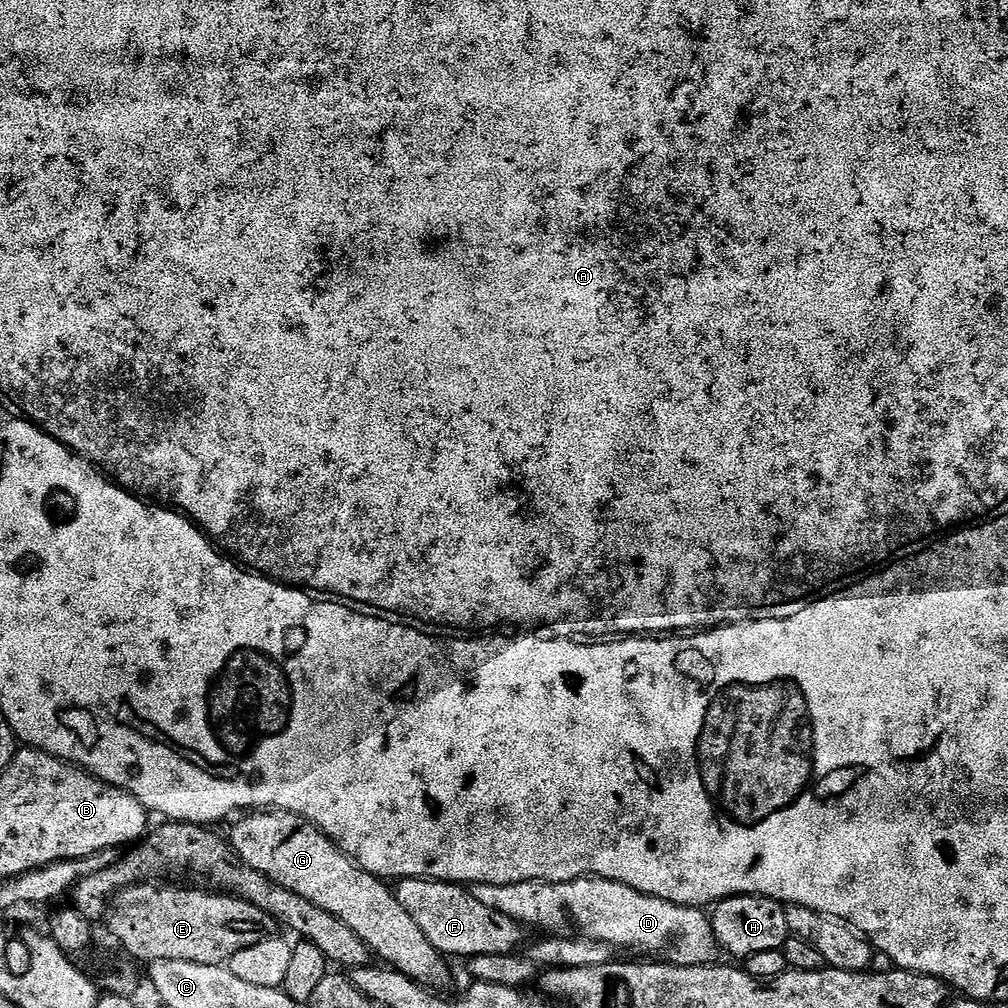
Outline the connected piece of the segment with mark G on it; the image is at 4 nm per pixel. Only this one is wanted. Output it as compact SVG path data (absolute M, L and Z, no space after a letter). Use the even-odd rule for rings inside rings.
M252 810L236 822L230 843L246 866L266 874L275 884L302 894L302 898L314 902L314 906L322 906L322 910L346 922L346 926L366 942L369 953L376 955L377 952L387 967L406 974L426 988L447 989L444 987L448 984L449 961L432 945L430 938L422 934L418 922L406 914L395 891L381 877L370 874L349 858L316 825L298 814L279 810Z

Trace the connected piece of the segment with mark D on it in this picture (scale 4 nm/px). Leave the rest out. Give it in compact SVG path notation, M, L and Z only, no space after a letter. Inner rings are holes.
M585 878L583 880L565 880L563 884L546 884L539 880L527 880L521 884L473 884L470 888L474 898L482 902L482 906L490 906L495 912L506 914L520 924L536 928L545 928L548 934L557 930L575 930L581 936L589 936L591 940L606 942L613 949L637 948L640 952L658 952L668 948L676 940L675 959L682 964L710 964L717 959L718 945L712 932L712 921L704 908L687 908L674 902L666 902L662 898L654 898L642 894L625 884L613 880Z

